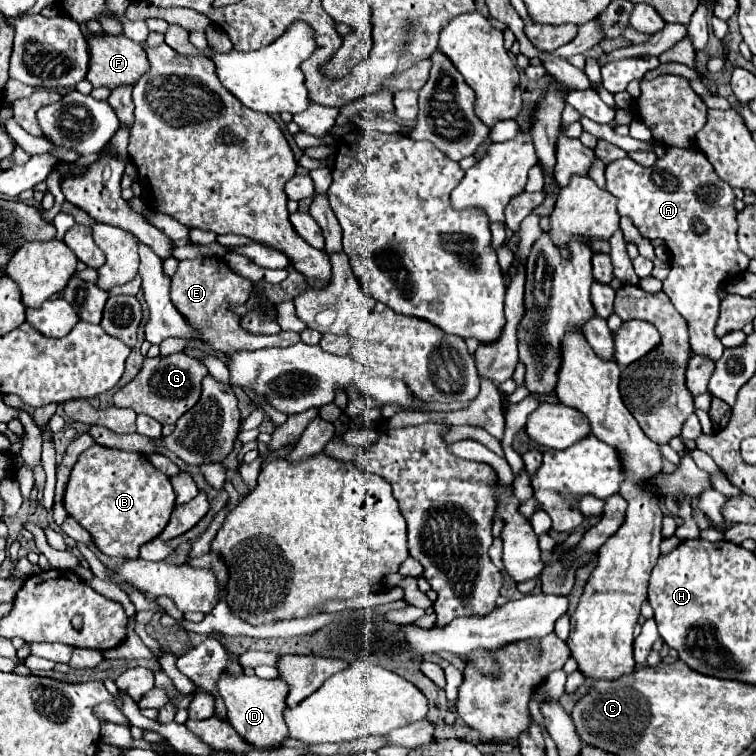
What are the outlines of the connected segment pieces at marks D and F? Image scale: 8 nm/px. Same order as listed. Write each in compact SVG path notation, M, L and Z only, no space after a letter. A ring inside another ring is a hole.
M221 672L217 680L217 692L225 702L229 724L253 746L257 748L271 748L279 746L283 738L289 736L287 726L283 722L283 712L287 708L287 682L281 678L277 680L263 680L259 676L233 676L229 672Z
M89 34L87 36L87 46L89 46L89 70L87 70L87 80L97 88L97 86L107 86L107 88L117 88L119 84L133 84L143 72L147 72L147 56L143 52L143 46L127 38L125 34Z

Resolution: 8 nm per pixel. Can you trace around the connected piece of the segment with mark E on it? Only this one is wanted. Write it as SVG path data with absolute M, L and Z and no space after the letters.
M195 258L181 260L171 284L171 302L175 308L197 328L197 338L211 344L215 350L227 354L233 350L257 350L267 346L293 346L301 338L297 332L281 332L275 336L257 336L249 334L239 326L239 318L229 310L229 306L243 304L253 292L253 282L239 276L229 268L223 258Z

